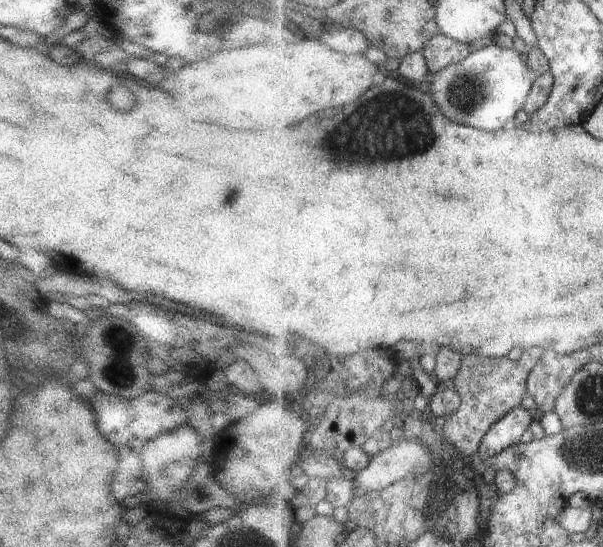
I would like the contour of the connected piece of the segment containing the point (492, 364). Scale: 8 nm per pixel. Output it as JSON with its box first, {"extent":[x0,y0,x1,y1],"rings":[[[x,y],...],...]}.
{"extent":[436,348,543,457],"rings":[[[527,348],[518,360],[509,360],[507,356],[463,355],[461,368],[453,378],[454,390],[461,396],[462,404],[442,428],[443,439],[436,439],[445,440],[464,457],[475,455],[485,434],[528,396],[528,377],[543,354],[541,348]]]}

